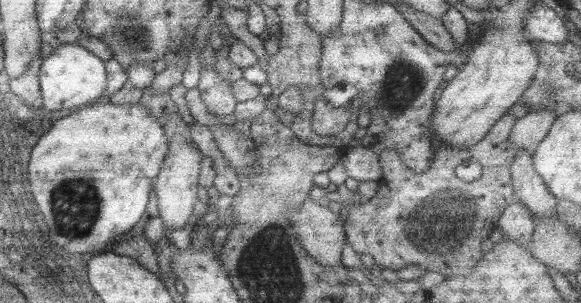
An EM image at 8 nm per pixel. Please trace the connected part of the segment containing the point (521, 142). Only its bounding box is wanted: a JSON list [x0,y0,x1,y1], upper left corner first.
[509,109,555,154]

